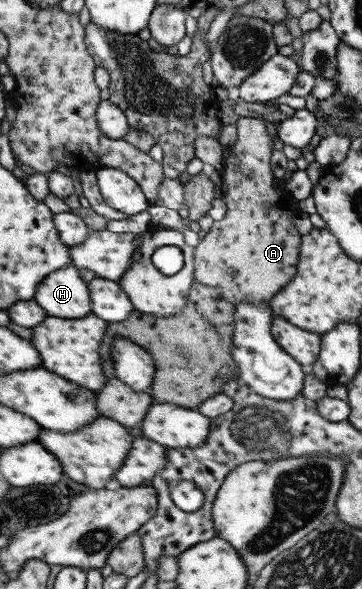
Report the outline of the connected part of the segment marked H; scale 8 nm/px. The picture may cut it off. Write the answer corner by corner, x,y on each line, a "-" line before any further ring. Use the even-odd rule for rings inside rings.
73,264
44,278
34,299
50,314
64,319
85,318
93,313
88,282

